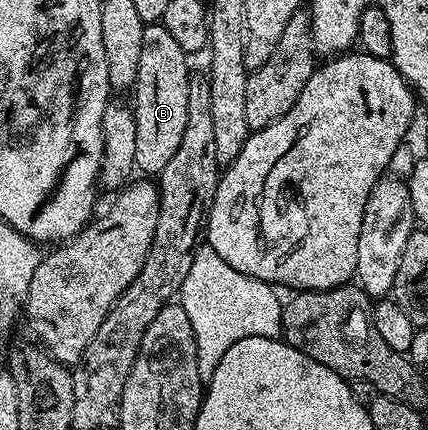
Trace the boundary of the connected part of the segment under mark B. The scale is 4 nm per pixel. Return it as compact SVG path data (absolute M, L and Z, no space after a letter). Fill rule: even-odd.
M163 24L145 25L142 32L142 60L134 87L134 160L136 170L144 173L141 175L159 176L162 168L170 164L174 152L178 152L178 144L186 128L186 96L190 77L188 62L189 55L178 48L174 36L166 32Z

